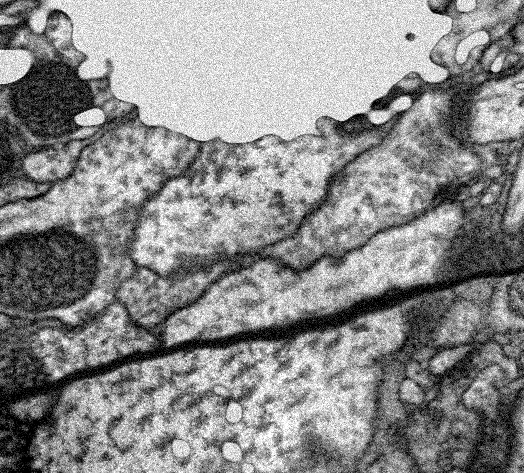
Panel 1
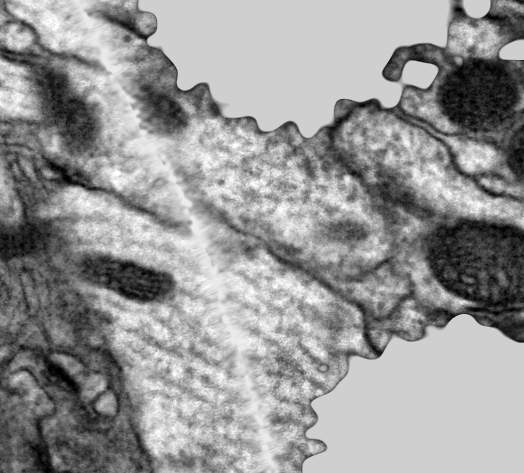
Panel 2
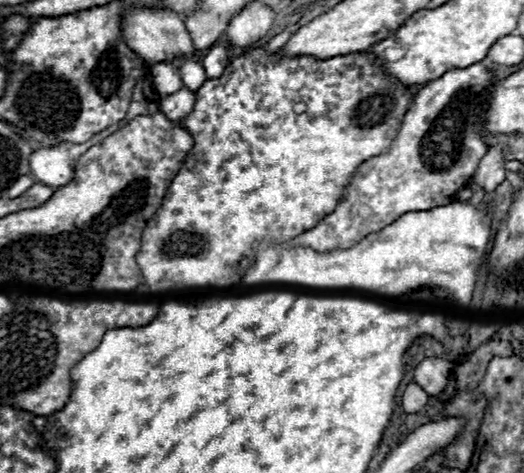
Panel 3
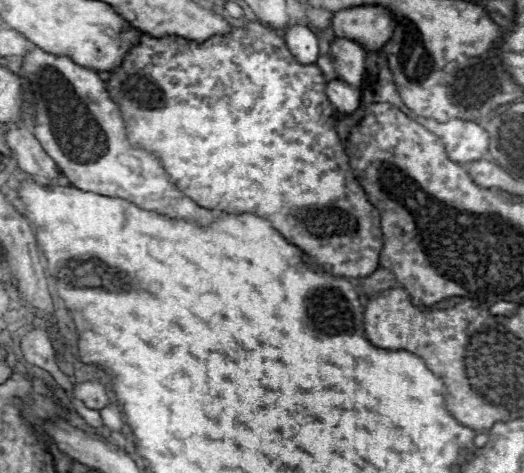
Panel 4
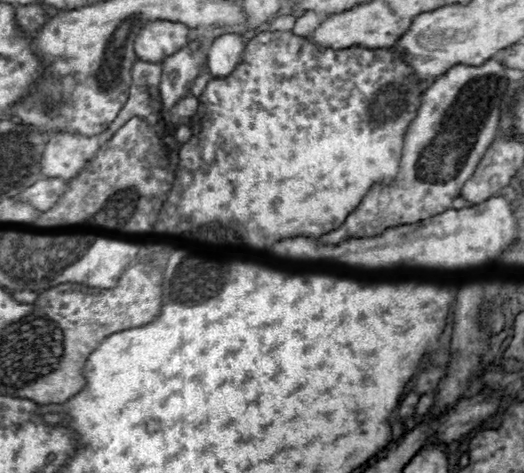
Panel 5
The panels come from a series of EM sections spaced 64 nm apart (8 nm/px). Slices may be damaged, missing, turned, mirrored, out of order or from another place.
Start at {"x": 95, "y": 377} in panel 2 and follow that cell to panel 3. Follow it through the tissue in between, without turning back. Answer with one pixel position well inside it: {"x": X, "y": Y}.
{"x": 434, "y": 376}

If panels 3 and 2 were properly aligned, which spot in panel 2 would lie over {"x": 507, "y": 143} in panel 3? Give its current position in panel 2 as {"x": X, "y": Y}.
{"x": 13, "y": 128}

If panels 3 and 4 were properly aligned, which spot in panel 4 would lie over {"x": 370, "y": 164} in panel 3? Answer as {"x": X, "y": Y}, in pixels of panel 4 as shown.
{"x": 153, "y": 151}

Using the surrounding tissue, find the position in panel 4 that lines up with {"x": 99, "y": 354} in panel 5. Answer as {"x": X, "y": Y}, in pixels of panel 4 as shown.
{"x": 424, "y": 374}

